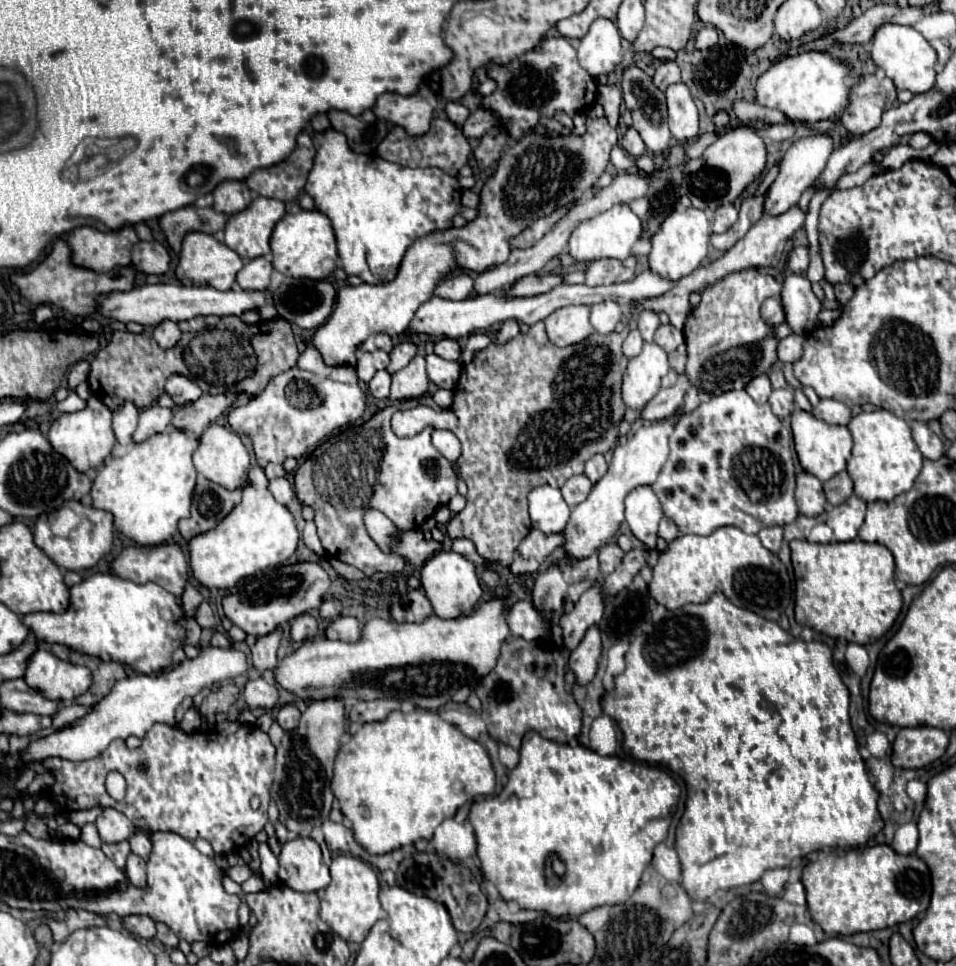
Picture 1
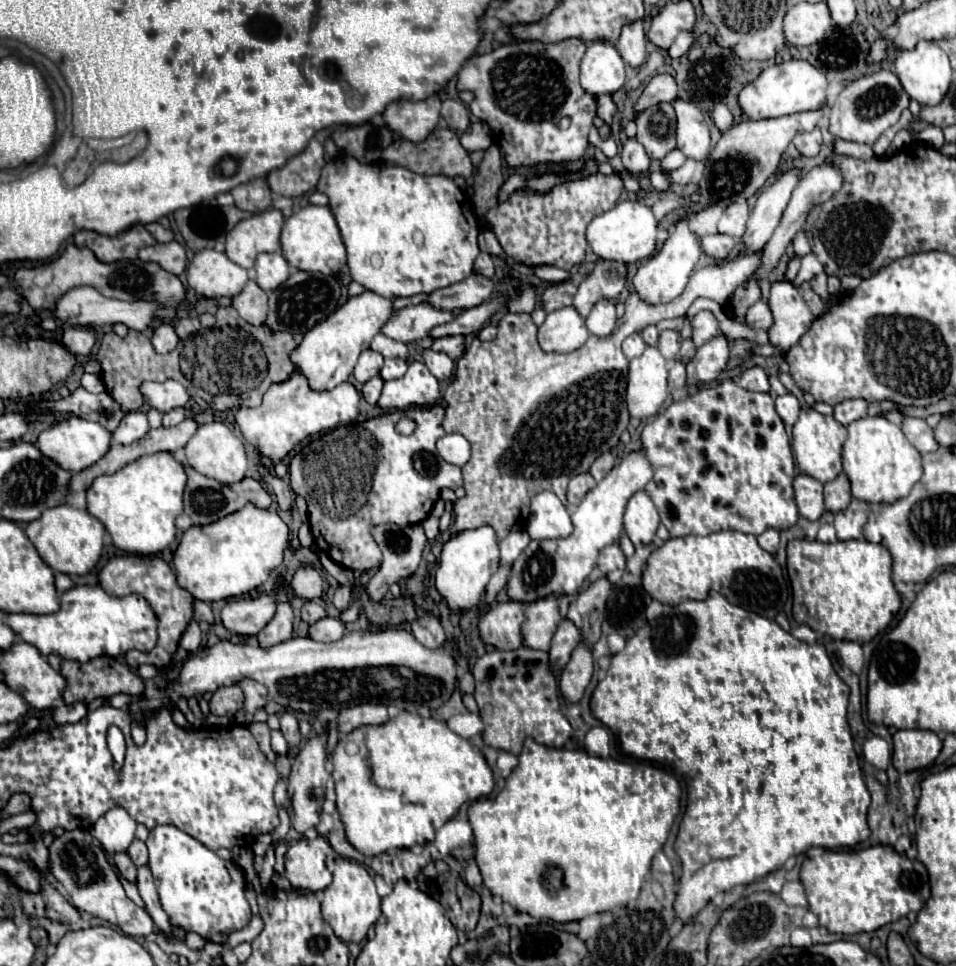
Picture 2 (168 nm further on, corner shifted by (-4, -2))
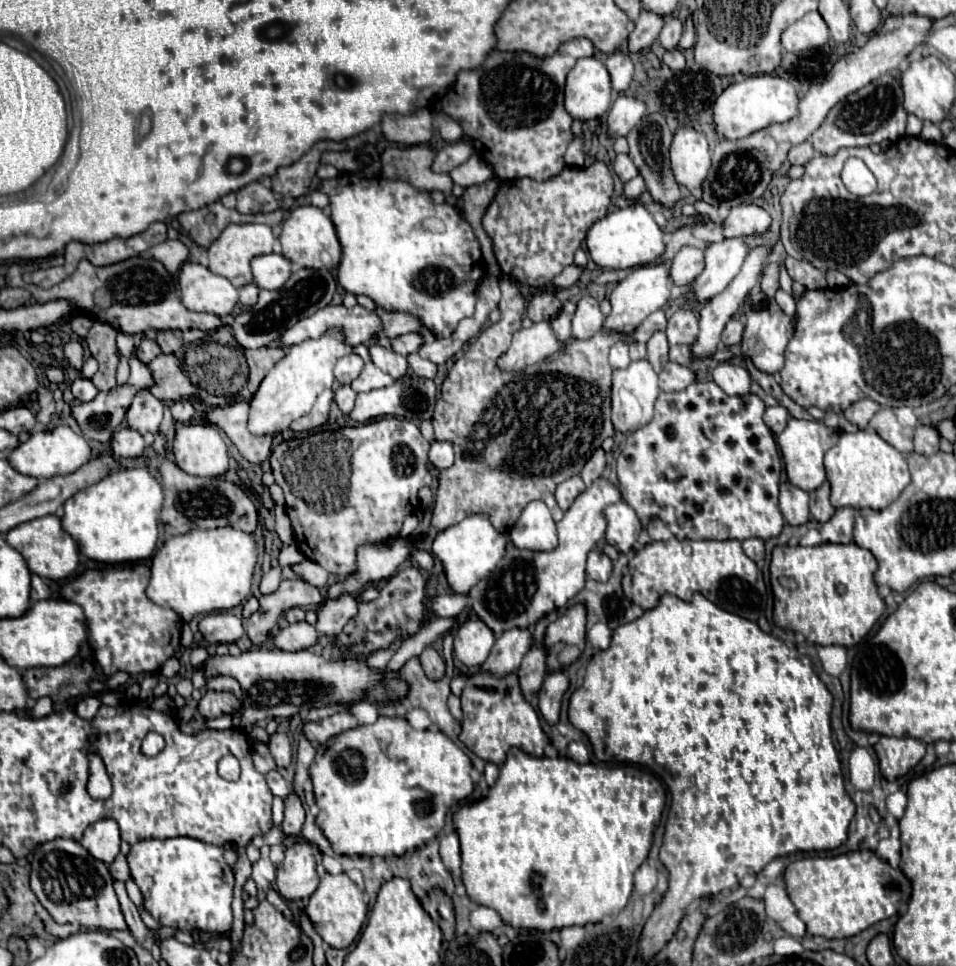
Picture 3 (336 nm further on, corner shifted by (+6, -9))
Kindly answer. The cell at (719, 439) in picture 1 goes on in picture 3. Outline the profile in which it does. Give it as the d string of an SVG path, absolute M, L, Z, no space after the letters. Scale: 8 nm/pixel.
M698 381L694 385L688 385L684 391L676 391L676 393L660 393L654 405L654 419L644 425L642 429L634 431L632 435L628 435L626 445L618 457L618 487L622 493L622 501L626 501L638 515L642 527L648 531L648 535L654 541L666 541L670 535L674 535L676 539L716 539L716 541L724 541L724 539L736 539L736 541L744 541L750 537L758 537L762 541L780 535L782 527L784 527L784 519L782 513L778 509L778 479L780 479L780 471L782 471L782 461L778 455L778 447L774 441L774 435L770 433L770 429L766 427L766 423L762 421L766 405L762 403L762 399L754 393L746 393L746 395L726 395L714 381Z

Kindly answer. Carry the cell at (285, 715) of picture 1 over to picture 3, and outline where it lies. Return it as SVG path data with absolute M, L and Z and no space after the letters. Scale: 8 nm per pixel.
M274 733L270 737L268 747L270 747L270 753L272 753L278 767L288 767L290 765L292 751L290 751L290 741L288 741L288 737L284 733Z

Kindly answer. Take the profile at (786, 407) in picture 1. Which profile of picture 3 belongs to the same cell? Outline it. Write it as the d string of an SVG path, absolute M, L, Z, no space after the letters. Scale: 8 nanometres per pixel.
M776 405L776 407L766 407L766 413L764 413L764 423L768 425L768 429L774 433L774 435L778 435L778 433L782 433L782 429L786 427L786 423L788 423L788 413L786 413L786 409L782 407L782 405Z

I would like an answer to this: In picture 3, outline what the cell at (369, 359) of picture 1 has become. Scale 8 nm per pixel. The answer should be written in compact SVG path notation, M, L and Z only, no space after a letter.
M350 353L350 355L340 357L338 363L336 363L336 367L334 367L334 377L336 377L336 381L342 383L342 385L350 385L350 381L352 381L354 377L358 377L358 373L362 371L362 365L364 365L364 361L362 361L362 357L356 355L356 353Z

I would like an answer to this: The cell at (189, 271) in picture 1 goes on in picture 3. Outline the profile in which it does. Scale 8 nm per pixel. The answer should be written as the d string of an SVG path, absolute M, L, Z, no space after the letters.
M184 263L178 283L182 305L188 311L226 317L238 305L238 289L226 277L214 275L208 267L198 263Z

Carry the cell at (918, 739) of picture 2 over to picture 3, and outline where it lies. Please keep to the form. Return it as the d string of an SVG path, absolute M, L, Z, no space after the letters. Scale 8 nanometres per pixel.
M880 737L874 751L878 755L882 775L888 781L894 781L918 765L926 747L912 737Z

